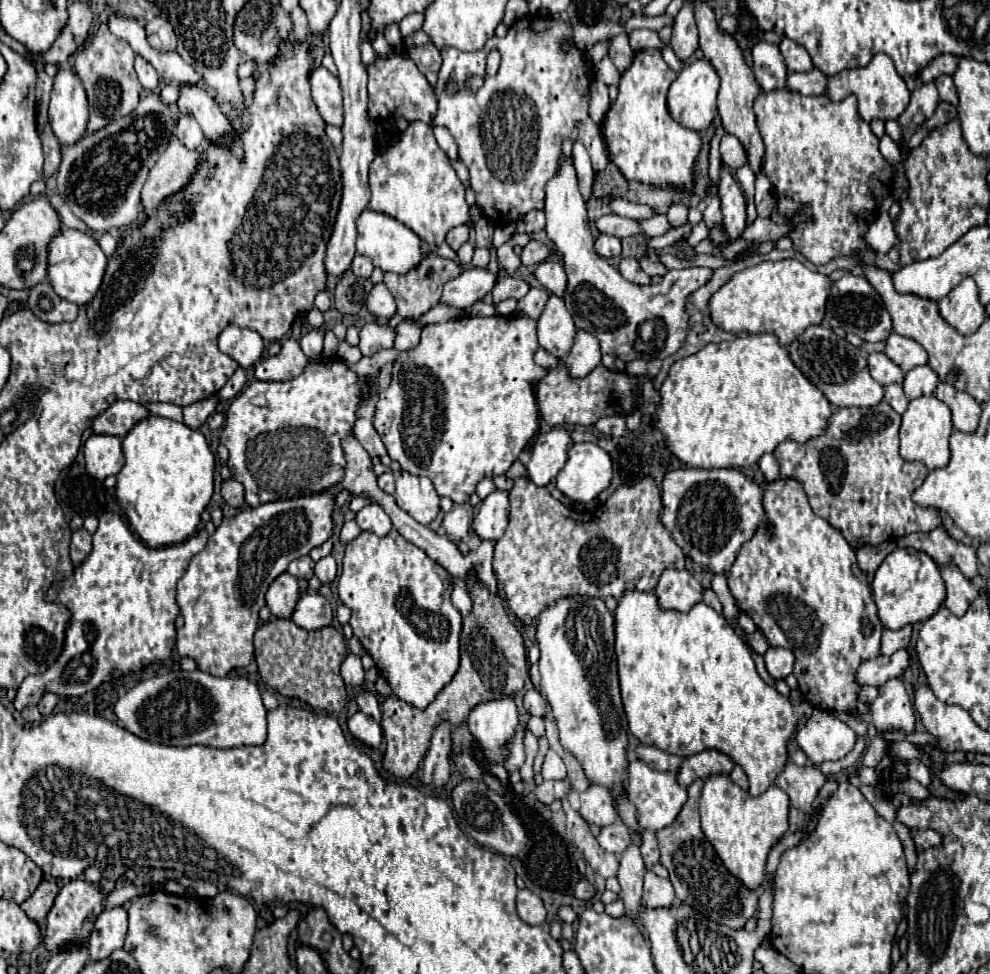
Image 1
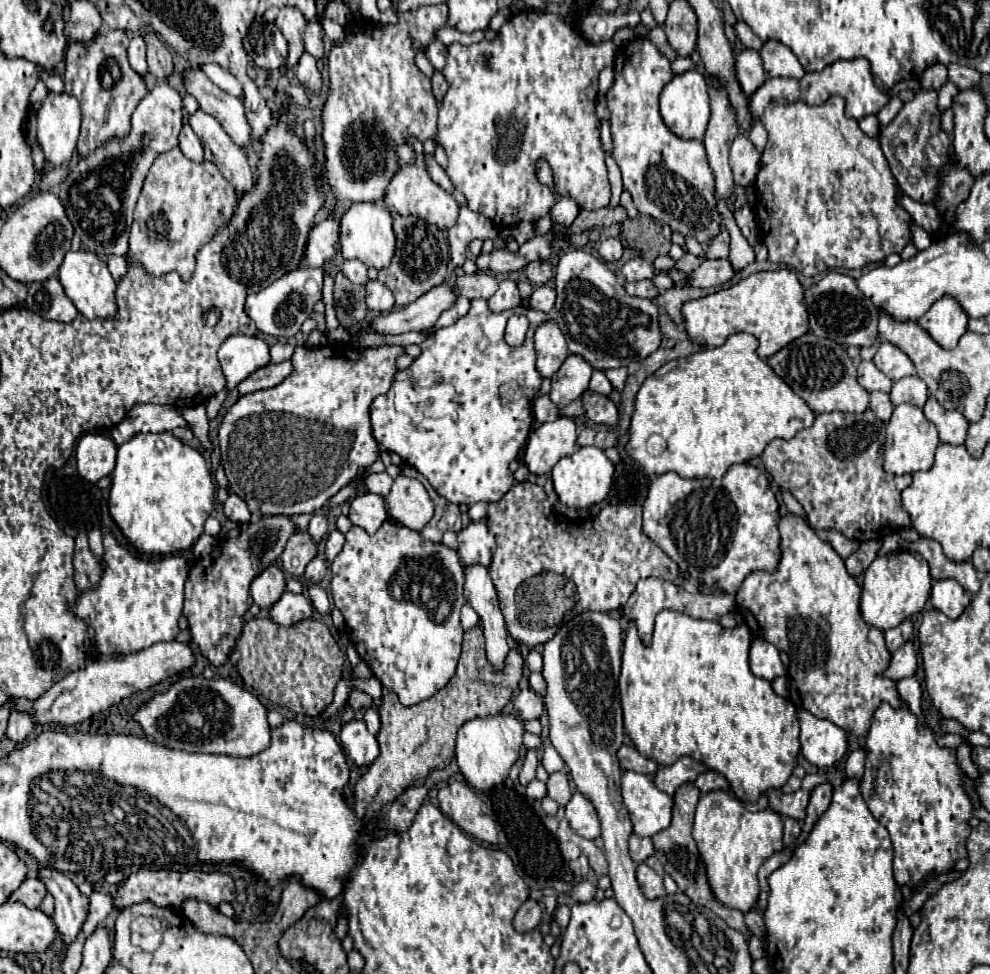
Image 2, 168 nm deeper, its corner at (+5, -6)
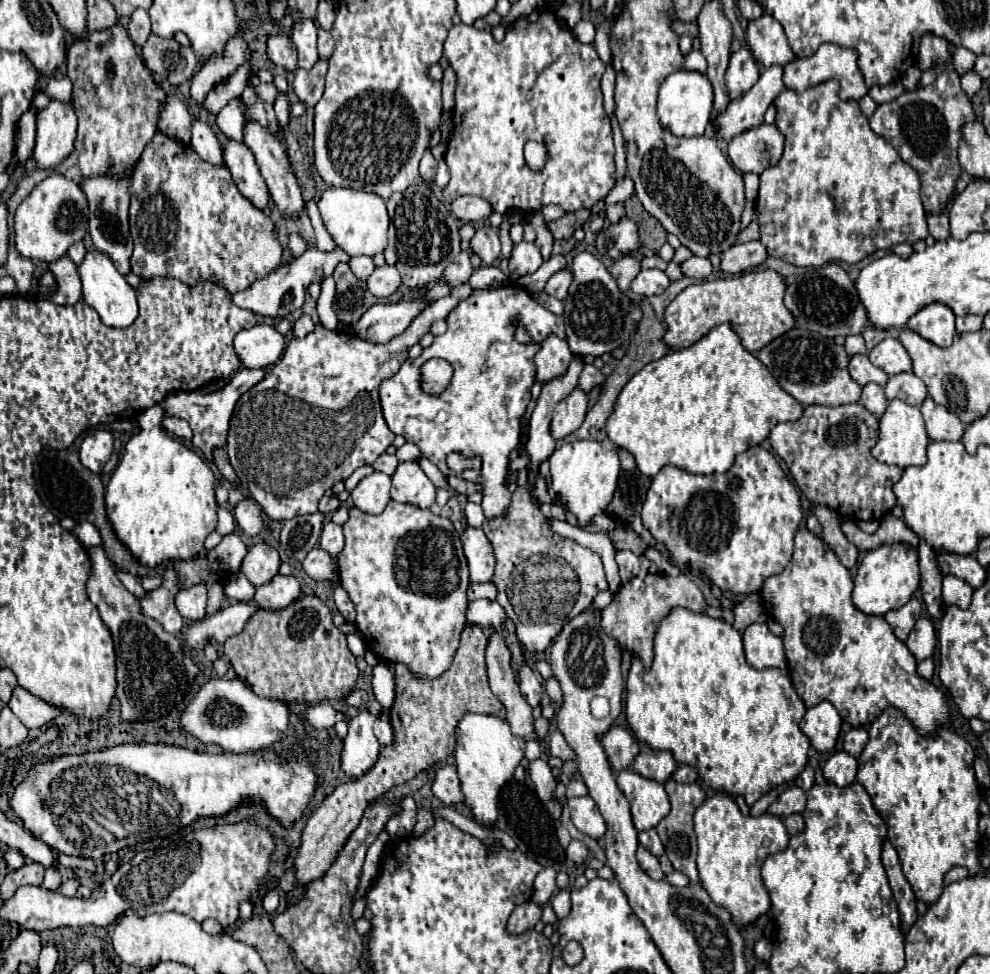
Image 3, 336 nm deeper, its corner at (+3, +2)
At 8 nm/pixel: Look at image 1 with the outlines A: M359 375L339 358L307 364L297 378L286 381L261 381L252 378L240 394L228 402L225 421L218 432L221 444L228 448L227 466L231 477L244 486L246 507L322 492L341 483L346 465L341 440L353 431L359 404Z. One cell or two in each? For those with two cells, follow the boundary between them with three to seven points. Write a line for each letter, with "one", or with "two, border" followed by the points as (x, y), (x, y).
A: one

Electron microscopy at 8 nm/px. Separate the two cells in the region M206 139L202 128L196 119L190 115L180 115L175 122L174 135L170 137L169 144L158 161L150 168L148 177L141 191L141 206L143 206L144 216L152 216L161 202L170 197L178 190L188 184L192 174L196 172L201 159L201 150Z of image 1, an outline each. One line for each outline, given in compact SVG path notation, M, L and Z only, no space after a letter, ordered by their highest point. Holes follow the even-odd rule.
M180 115L175 122L174 135L189 150L202 150L206 141L202 128L190 115Z
M175 135L158 161L150 168L141 191L144 216L152 216L161 202L188 184L201 159L201 150L189 150Z

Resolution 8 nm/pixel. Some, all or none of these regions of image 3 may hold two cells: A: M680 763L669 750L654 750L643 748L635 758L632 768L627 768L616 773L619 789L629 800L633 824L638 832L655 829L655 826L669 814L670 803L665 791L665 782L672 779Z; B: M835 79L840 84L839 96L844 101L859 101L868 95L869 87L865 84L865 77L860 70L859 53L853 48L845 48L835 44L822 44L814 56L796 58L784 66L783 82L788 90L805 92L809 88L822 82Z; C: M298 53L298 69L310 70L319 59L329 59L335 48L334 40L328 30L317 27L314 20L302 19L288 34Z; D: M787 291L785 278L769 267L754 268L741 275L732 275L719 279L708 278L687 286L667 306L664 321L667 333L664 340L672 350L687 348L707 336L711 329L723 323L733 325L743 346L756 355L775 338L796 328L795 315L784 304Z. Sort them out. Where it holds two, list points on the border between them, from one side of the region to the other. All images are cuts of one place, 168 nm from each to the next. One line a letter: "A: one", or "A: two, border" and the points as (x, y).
A: two, border (631, 768), (641, 775), (658, 780), (663, 785)
B: one
C: two, border (316, 26), (316, 46), (317, 54), (320, 58)
D: one

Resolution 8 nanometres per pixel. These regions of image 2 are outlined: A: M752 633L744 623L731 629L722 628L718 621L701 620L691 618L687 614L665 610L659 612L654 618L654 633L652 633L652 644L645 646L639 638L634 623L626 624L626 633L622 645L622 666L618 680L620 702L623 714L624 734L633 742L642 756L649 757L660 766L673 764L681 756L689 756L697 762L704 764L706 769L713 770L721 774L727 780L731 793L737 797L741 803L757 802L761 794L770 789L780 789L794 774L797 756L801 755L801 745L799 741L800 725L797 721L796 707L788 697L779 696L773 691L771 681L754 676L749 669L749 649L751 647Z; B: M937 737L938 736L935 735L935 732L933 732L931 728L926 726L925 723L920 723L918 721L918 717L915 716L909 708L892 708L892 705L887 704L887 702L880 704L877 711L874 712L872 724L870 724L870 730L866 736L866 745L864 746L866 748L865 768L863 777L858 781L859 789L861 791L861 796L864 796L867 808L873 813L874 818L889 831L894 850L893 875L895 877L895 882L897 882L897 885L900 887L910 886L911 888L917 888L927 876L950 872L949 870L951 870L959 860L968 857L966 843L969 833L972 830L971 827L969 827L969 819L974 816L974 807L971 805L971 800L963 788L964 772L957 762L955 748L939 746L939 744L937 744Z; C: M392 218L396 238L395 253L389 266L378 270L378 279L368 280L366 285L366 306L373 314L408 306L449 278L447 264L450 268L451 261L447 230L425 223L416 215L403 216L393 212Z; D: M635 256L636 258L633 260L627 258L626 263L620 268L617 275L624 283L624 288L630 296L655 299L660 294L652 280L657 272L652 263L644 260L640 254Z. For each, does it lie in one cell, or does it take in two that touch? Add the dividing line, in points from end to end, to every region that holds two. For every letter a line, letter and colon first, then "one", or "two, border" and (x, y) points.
A: one
B: one
C: two, border (377, 279), (392, 291), (395, 306)
D: two, border (651, 279), (638, 279), (624, 283)

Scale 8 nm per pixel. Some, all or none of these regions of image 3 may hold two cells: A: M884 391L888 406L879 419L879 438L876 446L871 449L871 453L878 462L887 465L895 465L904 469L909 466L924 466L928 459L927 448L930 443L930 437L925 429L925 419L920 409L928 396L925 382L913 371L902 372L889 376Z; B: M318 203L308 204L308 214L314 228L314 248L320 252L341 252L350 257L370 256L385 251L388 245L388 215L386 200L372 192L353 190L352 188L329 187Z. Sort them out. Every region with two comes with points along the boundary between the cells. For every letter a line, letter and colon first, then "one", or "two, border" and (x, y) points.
A: two, border (888, 401), (897, 398), (919, 407)
B: two, border (316, 203), (324, 227), (338, 249)

